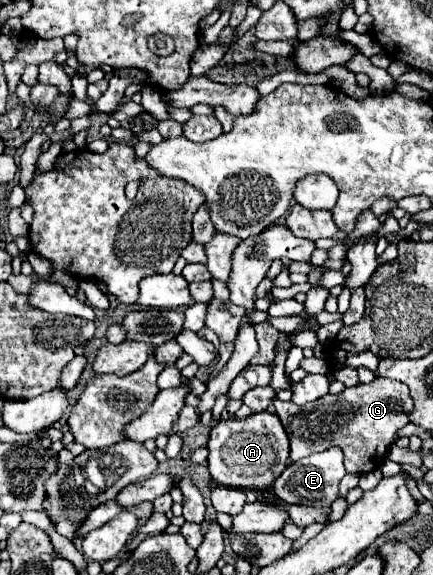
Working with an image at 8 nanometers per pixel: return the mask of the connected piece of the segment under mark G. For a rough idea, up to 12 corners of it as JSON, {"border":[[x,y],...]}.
{"border":[[389,378],[303,408],[275,400],[291,462],[337,446],[349,474],[381,466],[409,424]]}

